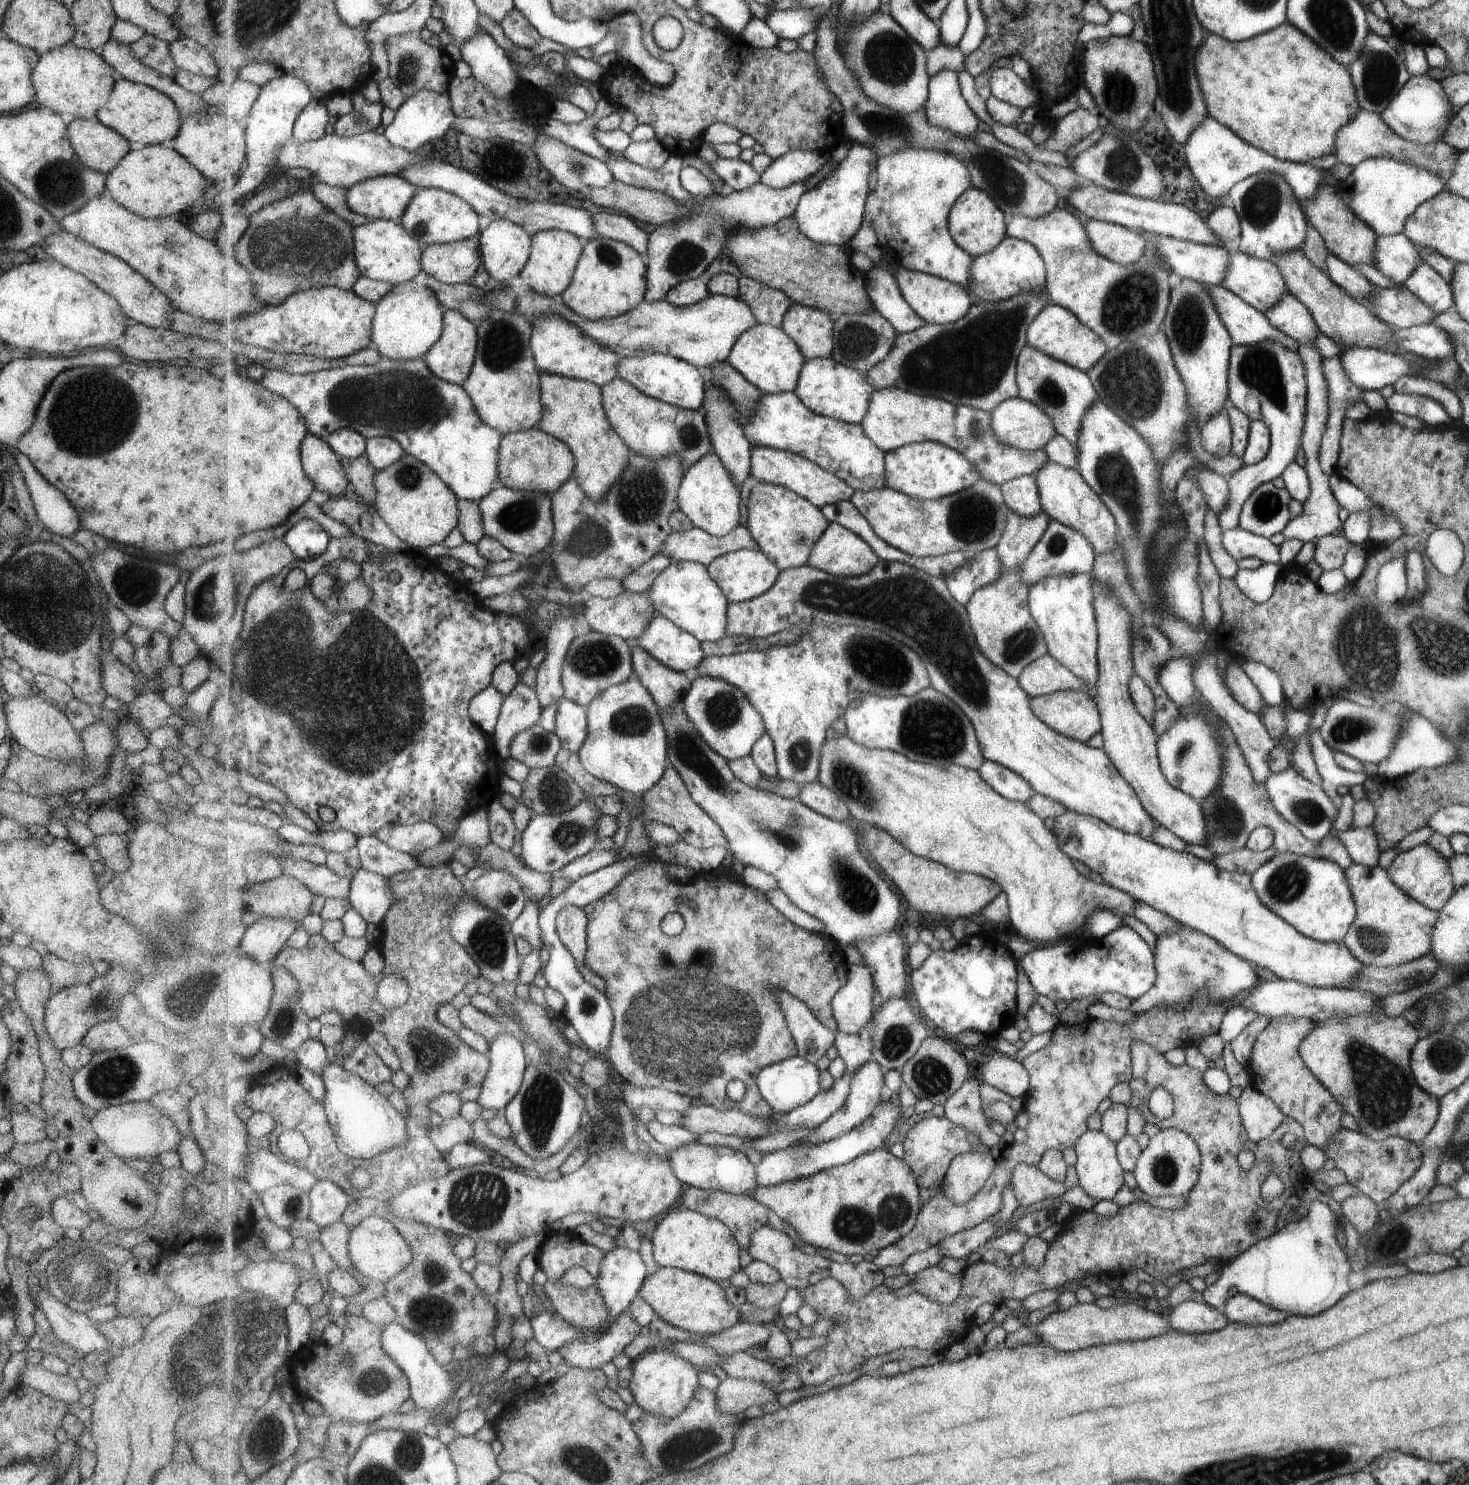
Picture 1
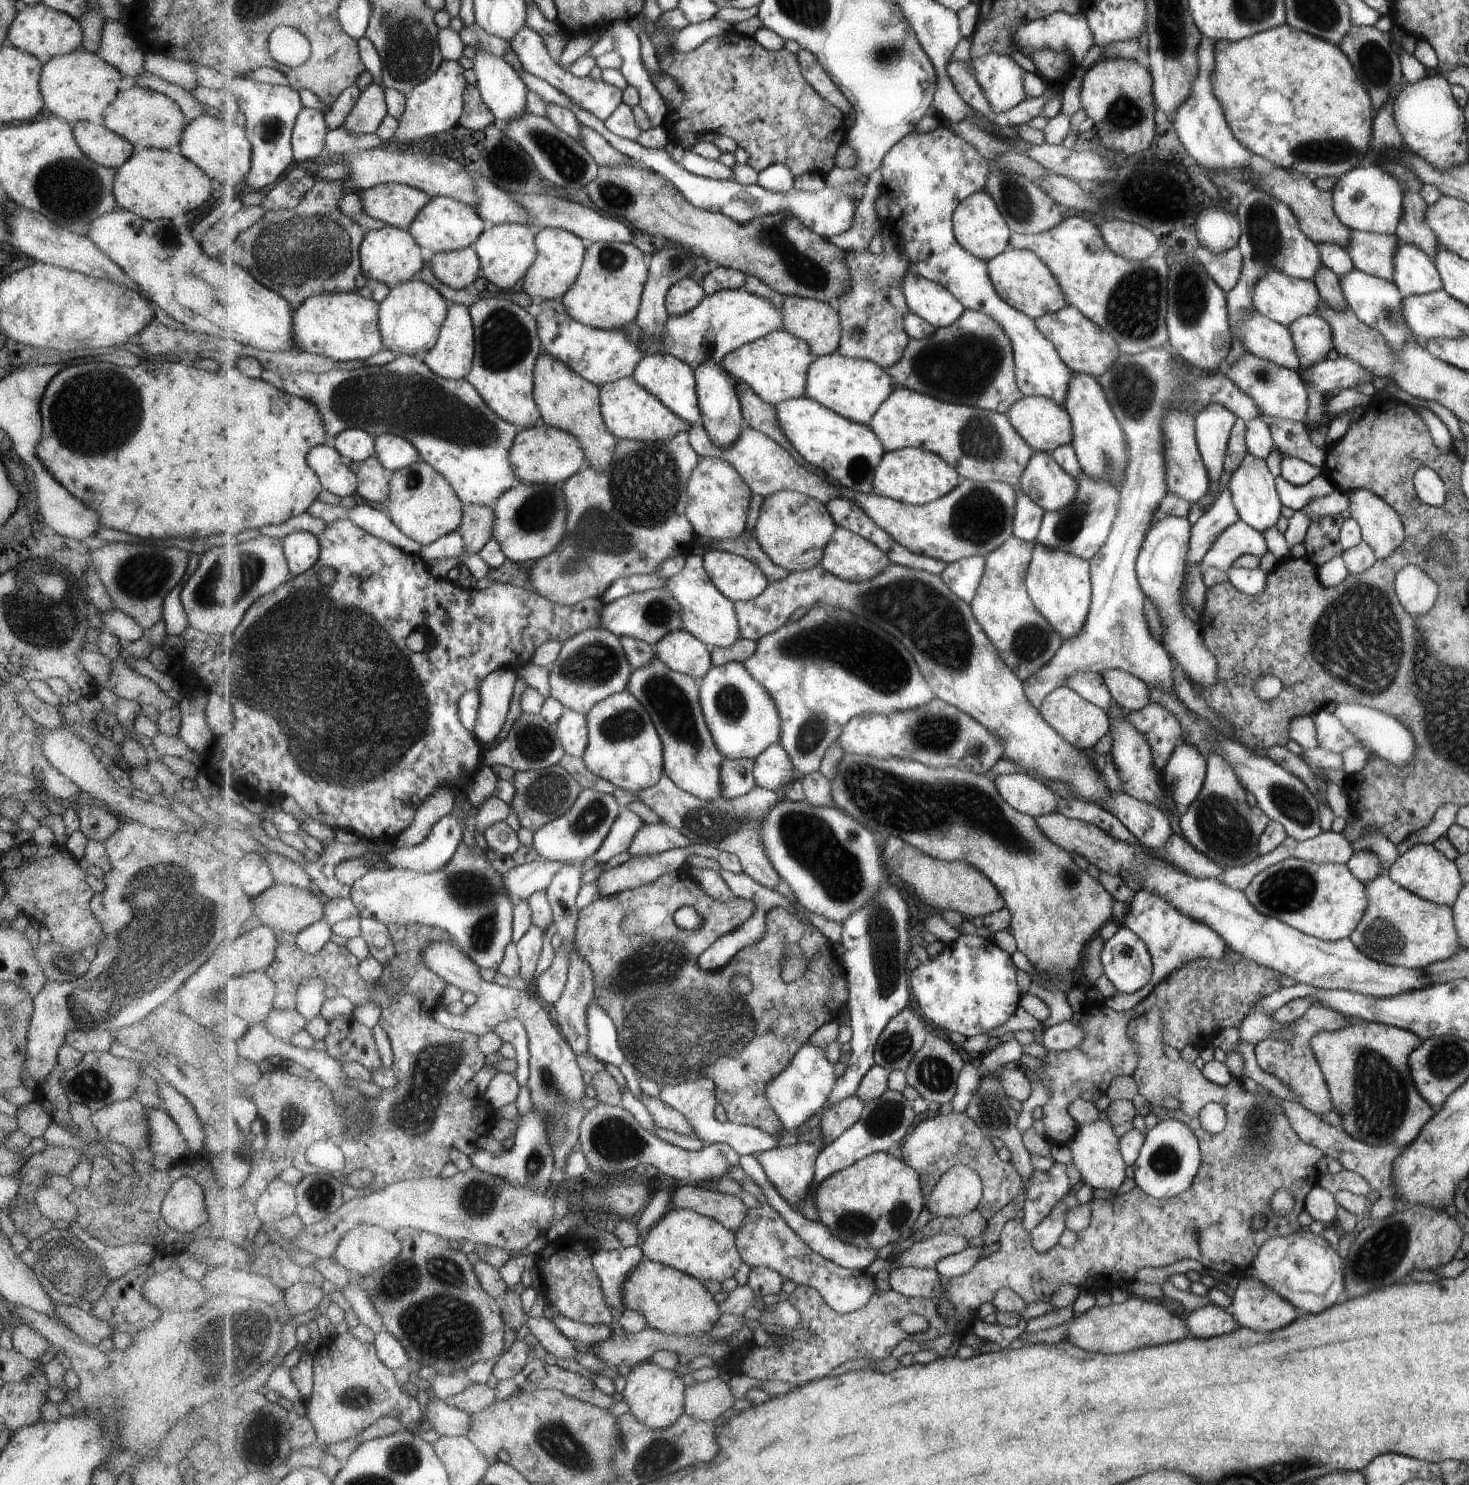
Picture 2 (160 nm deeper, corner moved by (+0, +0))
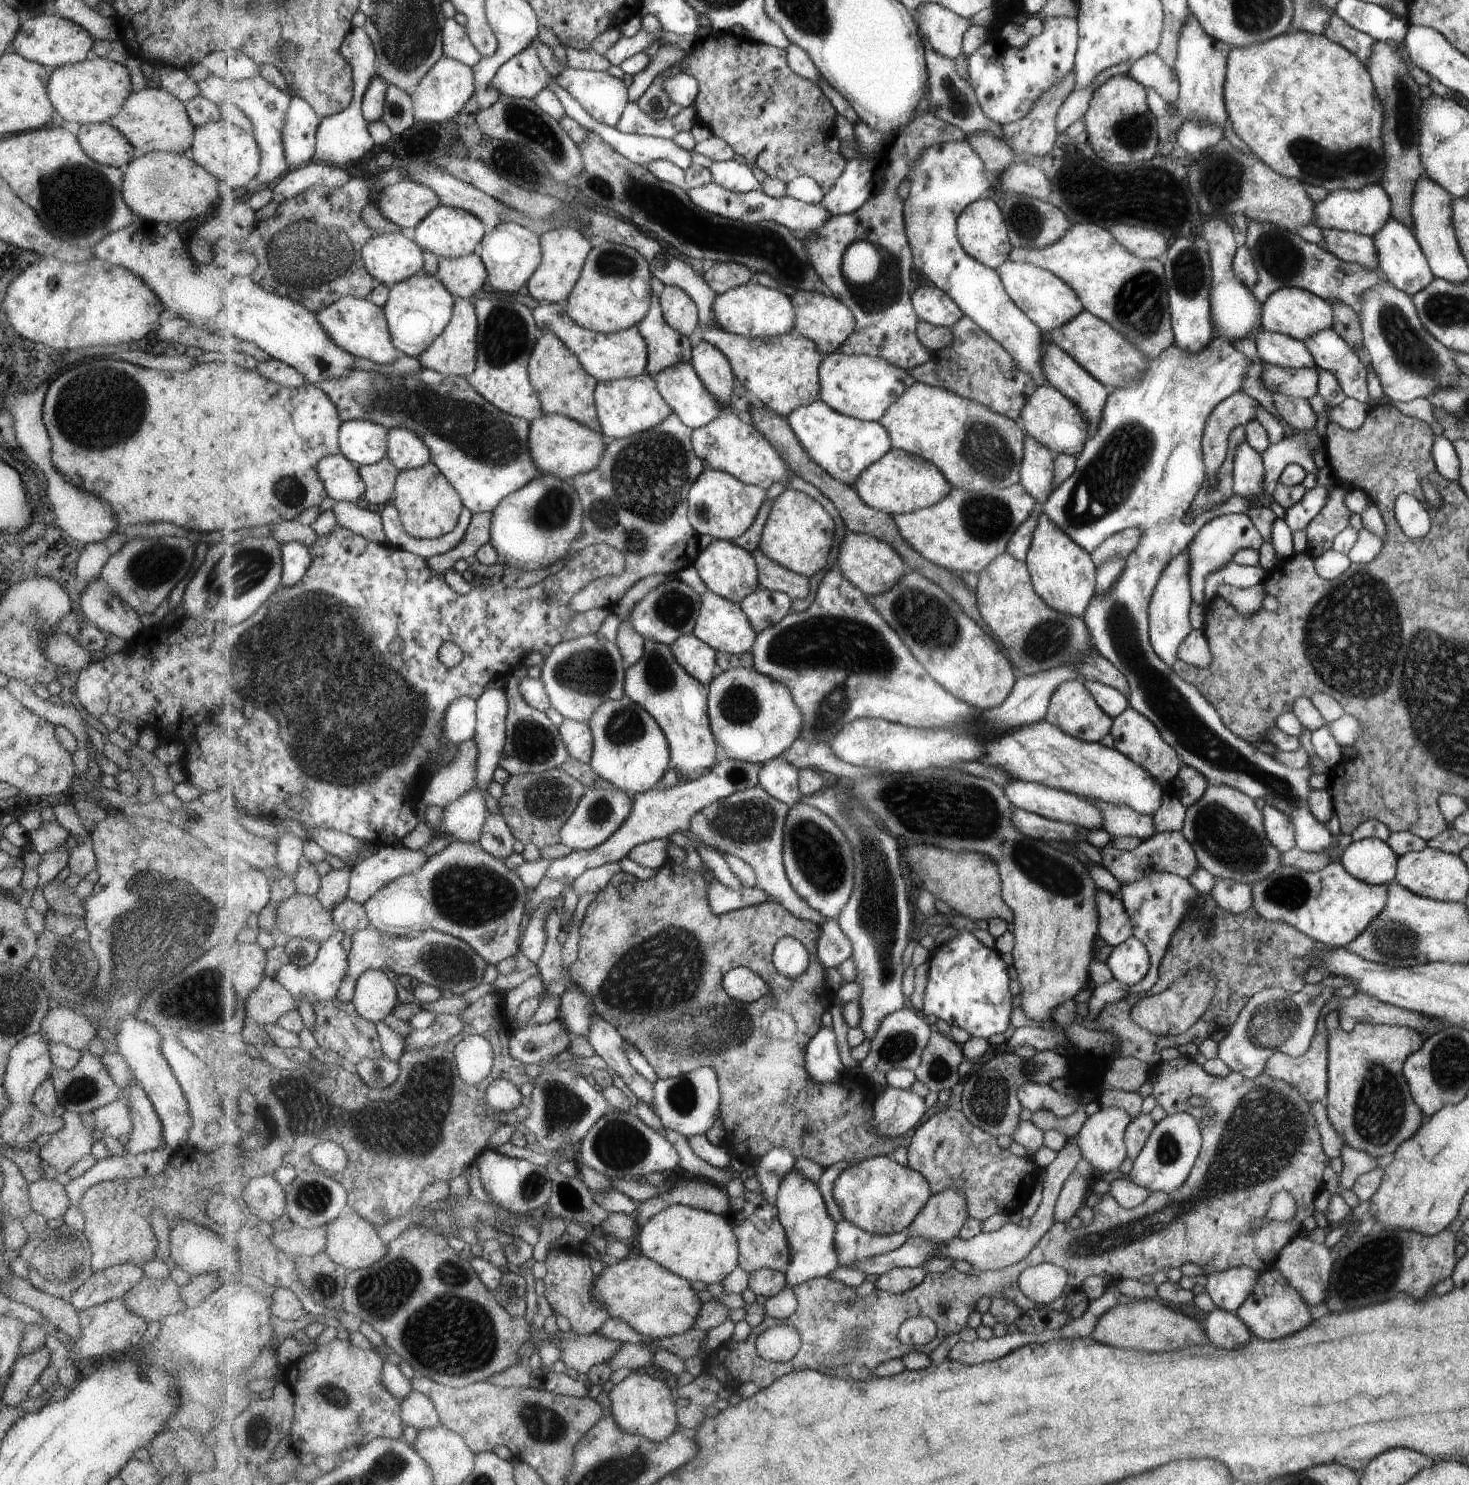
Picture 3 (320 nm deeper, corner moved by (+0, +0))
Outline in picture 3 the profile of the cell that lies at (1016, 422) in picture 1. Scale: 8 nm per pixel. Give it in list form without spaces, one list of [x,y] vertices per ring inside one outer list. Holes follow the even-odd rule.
[[[1041,384],[1031,394],[1027,404],[1023,407],[1020,421],[1027,436],[1043,443],[1056,456],[1059,453],[1075,456],[1081,452],[1089,437],[1089,426],[1086,418],[1078,406],[1062,391],[1054,386]]]

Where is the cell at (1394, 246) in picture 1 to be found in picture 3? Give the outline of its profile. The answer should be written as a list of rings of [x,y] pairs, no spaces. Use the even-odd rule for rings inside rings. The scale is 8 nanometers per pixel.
[[[1322,229],[1322,246],[1337,258],[1357,263],[1365,268],[1377,267],[1377,250],[1374,238],[1337,229]]]

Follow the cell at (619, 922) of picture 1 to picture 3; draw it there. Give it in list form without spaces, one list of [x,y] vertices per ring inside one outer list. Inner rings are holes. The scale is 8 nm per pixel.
[[[671,862],[665,864],[662,868],[648,879],[639,880],[635,875],[619,871],[607,885],[605,890],[598,892],[595,900],[591,901],[587,909],[585,918],[582,920],[580,926],[580,951],[579,956],[572,968],[572,978],[577,985],[581,986],[588,995],[592,997],[595,1005],[595,1012],[603,1017],[607,1022],[610,1022],[619,1030],[621,1036],[626,1041],[633,1043],[639,1047],[644,1055],[649,1059],[651,1066],[658,1072],[661,1079],[668,1079],[671,1077],[679,1077],[691,1071],[697,1070],[701,1067],[713,1068],[718,1072],[721,1097],[717,1103],[720,1109],[720,1117],[725,1130],[723,1141],[728,1147],[728,1153],[732,1156],[738,1154],[738,1160],[742,1161],[747,1166],[756,1166],[769,1150],[781,1147],[791,1149],[797,1158],[808,1158],[821,1164],[823,1168],[829,1168],[834,1164],[847,1161],[851,1164],[857,1164],[862,1160],[876,1157],[879,1155],[889,1154],[897,1148],[897,1146],[910,1146],[909,1136],[900,1136],[895,1138],[883,1138],[876,1133],[876,1126],[874,1123],[874,1102],[879,1096],[879,1093],[872,1089],[865,1075],[857,1074],[853,1070],[845,1070],[843,1078],[832,1083],[817,1082],[806,1069],[806,1050],[809,1046],[811,1039],[821,1030],[824,1026],[822,1016],[825,1011],[829,1010],[834,1003],[836,992],[832,987],[826,984],[826,974],[828,970],[824,967],[818,955],[818,938],[820,935],[820,926],[815,922],[806,921],[798,916],[795,916],[783,903],[777,900],[769,900],[766,903],[745,907],[742,909],[735,909],[723,914],[715,914],[712,911],[711,903],[708,899],[709,885],[708,878],[710,877],[711,870],[706,866],[705,869],[697,869],[696,872],[684,868],[684,866],[676,866]],[[621,882],[629,882],[633,885],[633,890],[630,896],[621,898],[619,894],[619,884]],[[635,930],[637,930],[635,932]],[[783,937],[793,937],[800,940],[809,951],[810,963],[807,970],[797,978],[791,978],[781,974],[779,969],[774,963],[774,950],[777,943]],[[647,940],[657,940],[657,942],[647,942]],[[737,967],[749,967],[754,970],[758,975],[761,975],[771,987],[771,992],[759,1000],[752,1003],[741,1002],[734,999],[724,986],[724,978],[726,974]],[[669,982],[677,984],[677,990],[669,990]]]

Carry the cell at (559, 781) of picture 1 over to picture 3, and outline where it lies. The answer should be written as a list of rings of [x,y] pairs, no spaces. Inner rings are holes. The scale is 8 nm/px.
[[[563,768],[511,775],[509,782],[504,784],[503,796],[498,798],[500,813],[517,840],[525,846],[536,844],[543,850],[545,846],[561,843],[562,826],[573,816],[588,790]]]

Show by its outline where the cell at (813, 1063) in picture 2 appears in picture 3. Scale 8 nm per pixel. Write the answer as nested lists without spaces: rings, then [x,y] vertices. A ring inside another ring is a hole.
[[[821,1027],[806,1050],[806,1069],[821,1083],[832,1083],[843,1078],[847,1066],[842,1061],[838,1036],[834,1027]]]

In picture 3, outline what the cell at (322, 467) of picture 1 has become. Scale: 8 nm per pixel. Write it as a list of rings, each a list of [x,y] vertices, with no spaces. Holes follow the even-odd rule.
[[[343,453],[329,455],[318,464],[320,477],[335,501],[355,501],[367,492],[359,467]]]

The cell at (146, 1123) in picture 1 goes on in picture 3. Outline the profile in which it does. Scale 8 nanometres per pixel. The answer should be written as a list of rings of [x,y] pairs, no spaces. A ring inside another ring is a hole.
[[[121,1095],[109,1104],[96,1108],[91,1112],[93,1129],[99,1131],[102,1136],[112,1136],[115,1140],[121,1134],[129,1136],[132,1127],[128,1102]]]

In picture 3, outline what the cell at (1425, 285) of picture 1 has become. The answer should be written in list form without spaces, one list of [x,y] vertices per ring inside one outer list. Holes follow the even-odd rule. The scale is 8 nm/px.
[[[1390,216],[1381,230],[1373,233],[1371,237],[1374,238],[1374,246],[1377,250],[1378,267],[1387,277],[1387,282],[1397,290],[1412,297],[1434,280],[1434,273],[1410,227]]]

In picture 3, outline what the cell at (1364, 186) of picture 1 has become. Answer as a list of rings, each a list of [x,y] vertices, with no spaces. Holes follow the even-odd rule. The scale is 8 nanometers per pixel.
[[[1373,183],[1359,190],[1337,189],[1328,192],[1323,200],[1317,202],[1317,214],[1313,224],[1320,229],[1337,229],[1372,236],[1381,230],[1389,218],[1390,198],[1381,185]]]

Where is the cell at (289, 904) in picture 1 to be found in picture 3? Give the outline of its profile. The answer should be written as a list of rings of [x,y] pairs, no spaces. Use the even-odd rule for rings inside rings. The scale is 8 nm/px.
[[[295,893],[279,905],[276,917],[277,928],[289,939],[301,937],[324,943],[338,931],[333,913],[315,893],[311,896]]]

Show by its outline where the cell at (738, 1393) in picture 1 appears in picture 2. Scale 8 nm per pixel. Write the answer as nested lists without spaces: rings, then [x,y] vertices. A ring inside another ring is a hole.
[[[718,1376],[706,1382],[689,1381],[684,1412],[699,1421],[719,1423],[719,1416],[729,1410],[735,1400],[728,1382]]]

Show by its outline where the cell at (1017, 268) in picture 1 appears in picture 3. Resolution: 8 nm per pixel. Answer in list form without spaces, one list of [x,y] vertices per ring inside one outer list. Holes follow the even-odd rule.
[[[1011,260],[1004,262],[997,271],[1013,302],[1026,311],[1027,318],[1034,322],[1043,334],[1059,328],[1076,314],[1085,311],[1075,291],[1071,290],[1071,287],[1067,286],[1067,283],[1064,283],[1057,275],[1051,274],[1051,271]]]

